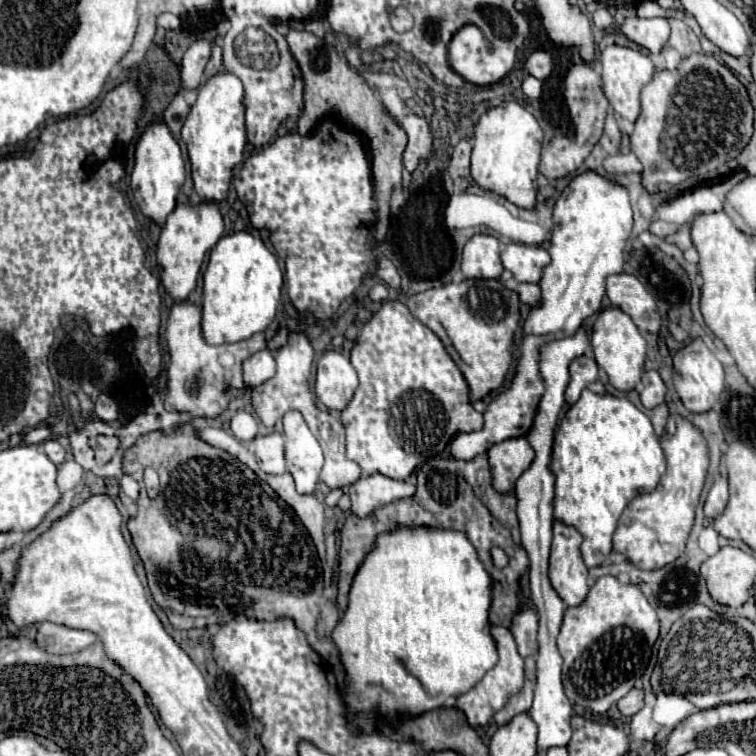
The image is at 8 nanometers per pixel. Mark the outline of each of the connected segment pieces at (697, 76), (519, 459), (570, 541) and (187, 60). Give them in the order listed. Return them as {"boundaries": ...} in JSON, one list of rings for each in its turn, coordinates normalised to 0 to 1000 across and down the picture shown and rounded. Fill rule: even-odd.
{"boundaries":[[[[914,71],[893,93],[872,93],[848,119],[848,151],[835,177],[835,198],[851,217],[851,246],[856,254],[880,254],[911,233],[935,230],[972,212],[996,180],[996,140],[975,101],[946,79],[943,71]]],[[[673,579],[668,585],[652,587],[644,595],[647,622],[652,627],[652,646],[663,653],[676,653],[681,635],[700,619],[708,606],[705,593],[697,579]]],[[[734,688],[726,767],[750,802],[769,799],[779,783],[776,751],[771,746],[766,725],[769,725],[769,706],[763,704],[763,698],[747,696],[745,690]]],[[[258,53],[242,79],[239,79],[239,106],[242,106],[242,116],[261,116],[266,103],[269,103],[269,90],[276,82],[279,74],[279,63],[282,63],[282,53]]]]}

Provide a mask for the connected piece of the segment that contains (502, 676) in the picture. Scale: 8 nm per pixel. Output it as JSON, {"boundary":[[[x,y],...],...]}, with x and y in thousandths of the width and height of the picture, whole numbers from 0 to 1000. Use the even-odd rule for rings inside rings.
{"boundary":[[[649,828],[649,841],[657,852],[657,865],[660,865],[657,878],[620,915],[604,921],[604,937],[610,937],[615,942],[618,955],[623,960],[642,960],[652,950],[652,944],[668,934],[673,921],[687,915],[692,907],[692,870],[684,862],[676,833],[665,831],[665,828]]]}

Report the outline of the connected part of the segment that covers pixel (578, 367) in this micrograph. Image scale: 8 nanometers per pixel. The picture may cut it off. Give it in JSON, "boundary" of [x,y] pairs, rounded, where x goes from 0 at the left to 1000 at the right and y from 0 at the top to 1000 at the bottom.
{"boundary":[[[766,471],[755,479],[753,484],[753,492],[755,492],[755,505],[747,516],[747,529],[750,534],[758,534],[763,532],[766,521],[771,513],[779,513],[790,521],[798,521],[800,513],[798,513],[798,505],[792,503],[792,484],[784,474],[776,474],[776,471]]]}

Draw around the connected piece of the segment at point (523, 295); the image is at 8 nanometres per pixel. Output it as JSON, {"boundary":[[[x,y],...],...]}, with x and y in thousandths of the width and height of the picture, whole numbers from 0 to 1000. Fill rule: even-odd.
{"boundary":[[[689,376],[684,381],[684,389],[692,402],[708,407],[716,402],[716,378],[713,376]]]}

